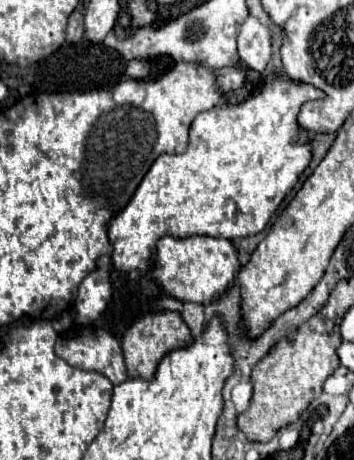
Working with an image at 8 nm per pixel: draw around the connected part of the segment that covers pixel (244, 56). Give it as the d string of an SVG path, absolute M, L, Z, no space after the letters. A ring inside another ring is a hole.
M247 16L247 20L241 26L239 38L239 58L243 64L247 64L251 70L263 72L267 62L271 60L271 30L269 26L261 24L255 16Z

